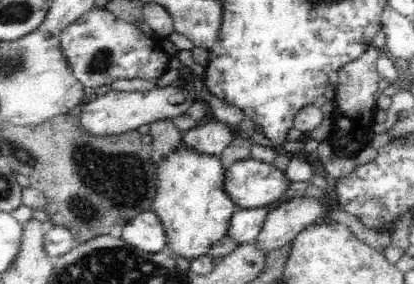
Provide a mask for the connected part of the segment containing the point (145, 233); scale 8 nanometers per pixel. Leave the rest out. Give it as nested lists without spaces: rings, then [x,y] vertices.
[[[143,210],[126,221],[122,229],[122,238],[131,246],[149,253],[165,251],[166,231],[152,210]]]

